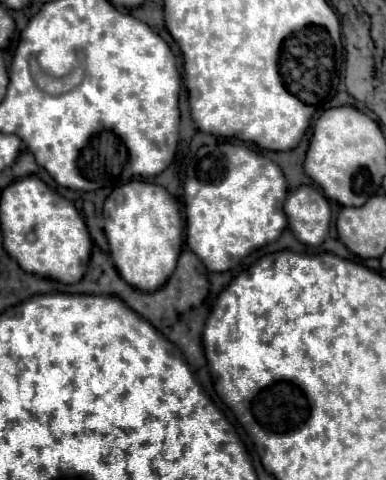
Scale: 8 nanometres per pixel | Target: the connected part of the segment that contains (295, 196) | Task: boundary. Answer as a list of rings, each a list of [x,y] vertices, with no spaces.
[[[301,185],[289,193],[285,215],[295,237],[311,247],[319,247],[329,231],[331,207],[321,191],[311,185]]]

